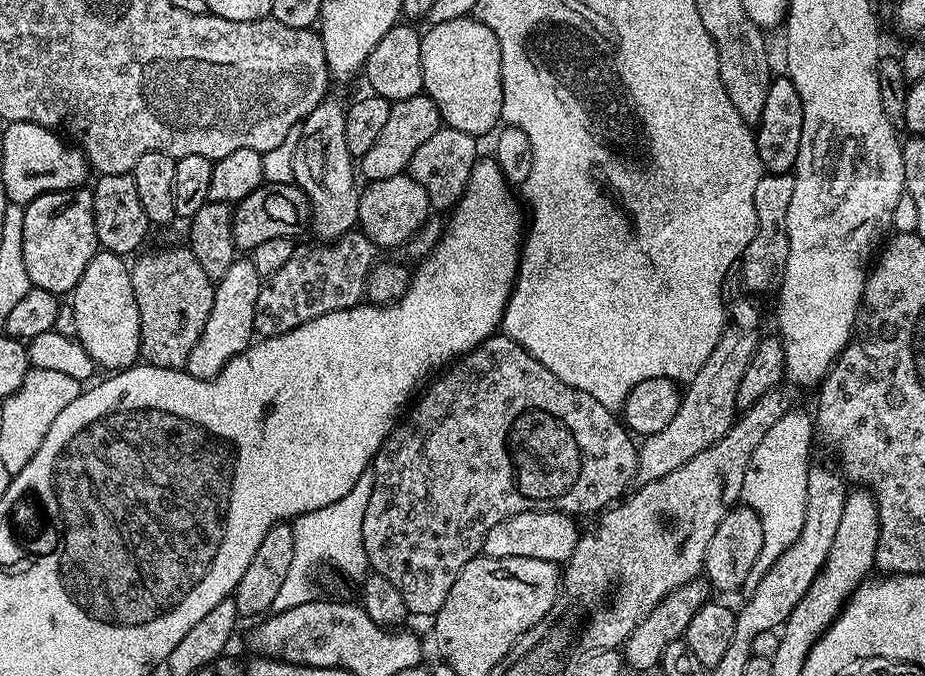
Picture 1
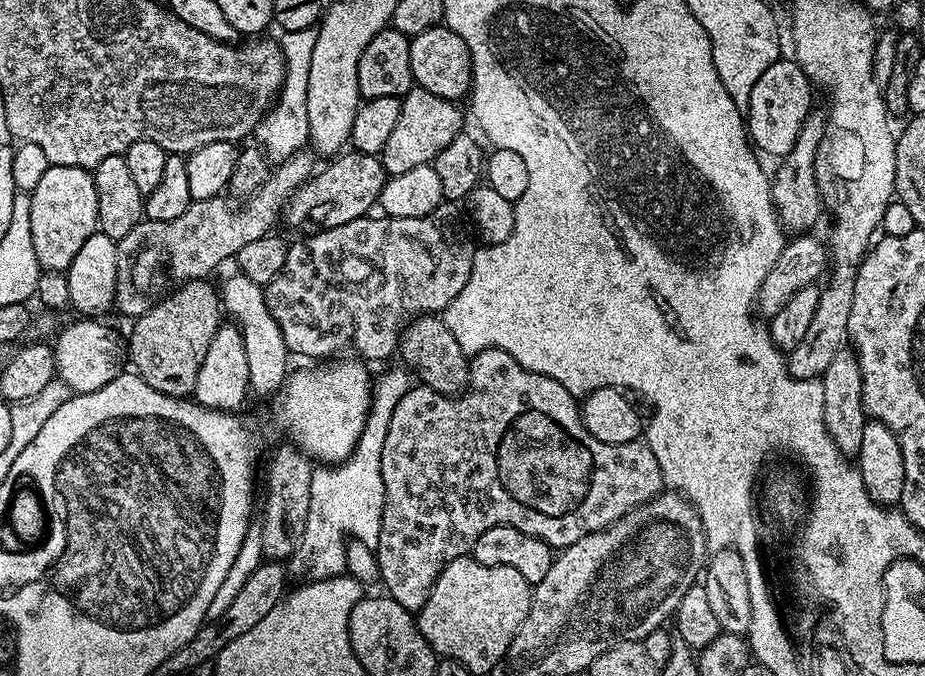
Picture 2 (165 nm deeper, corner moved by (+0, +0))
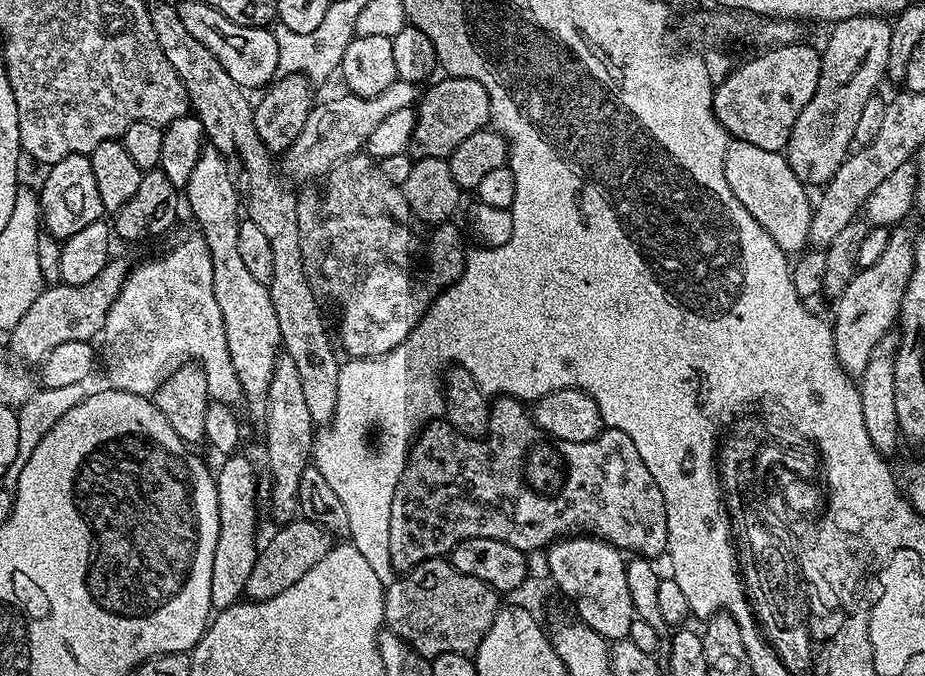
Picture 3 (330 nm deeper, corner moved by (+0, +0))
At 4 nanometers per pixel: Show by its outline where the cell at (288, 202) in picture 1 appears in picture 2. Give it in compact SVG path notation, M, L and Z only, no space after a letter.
M355 150L345 151L325 164L328 165L325 168L323 165L312 179L307 180L290 197L283 210L283 223L297 228L300 234L319 232L322 228L346 226L346 222L354 222L359 216L369 215L379 205L380 195L389 177L379 156L362 154Z

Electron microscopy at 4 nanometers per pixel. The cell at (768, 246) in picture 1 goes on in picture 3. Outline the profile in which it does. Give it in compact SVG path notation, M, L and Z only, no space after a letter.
M855 16L835 21L820 52L820 73L814 98L806 102L788 139L786 157L790 169L807 186L823 186L838 174L838 166L850 154L857 123L876 87L885 83L890 58L891 23L883 16Z

